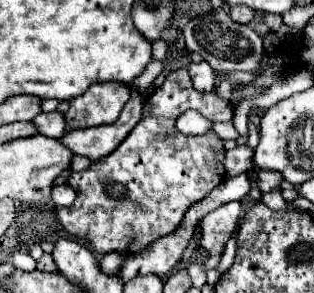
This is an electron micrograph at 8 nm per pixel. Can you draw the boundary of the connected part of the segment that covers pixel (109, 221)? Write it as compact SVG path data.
M187 69L171 71L165 83L145 101L143 119L125 141L105 159L93 161L89 169L71 173L67 179L67 185L77 193L71 207L57 209L57 217L67 233L85 239L97 253L139 253L151 241L179 227L185 211L209 195L225 177L225 149L213 131L199 137L177 131L175 115L187 109L195 109L211 121L233 119L229 101L223 101L217 93L197 93Z

